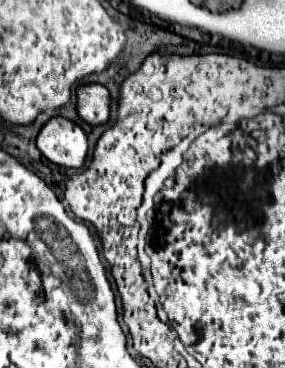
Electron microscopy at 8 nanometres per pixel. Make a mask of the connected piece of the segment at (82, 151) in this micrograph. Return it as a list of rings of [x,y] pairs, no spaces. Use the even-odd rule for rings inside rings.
[[[51,117],[37,135],[37,147],[49,161],[77,169],[87,157],[87,135],[69,119]]]

